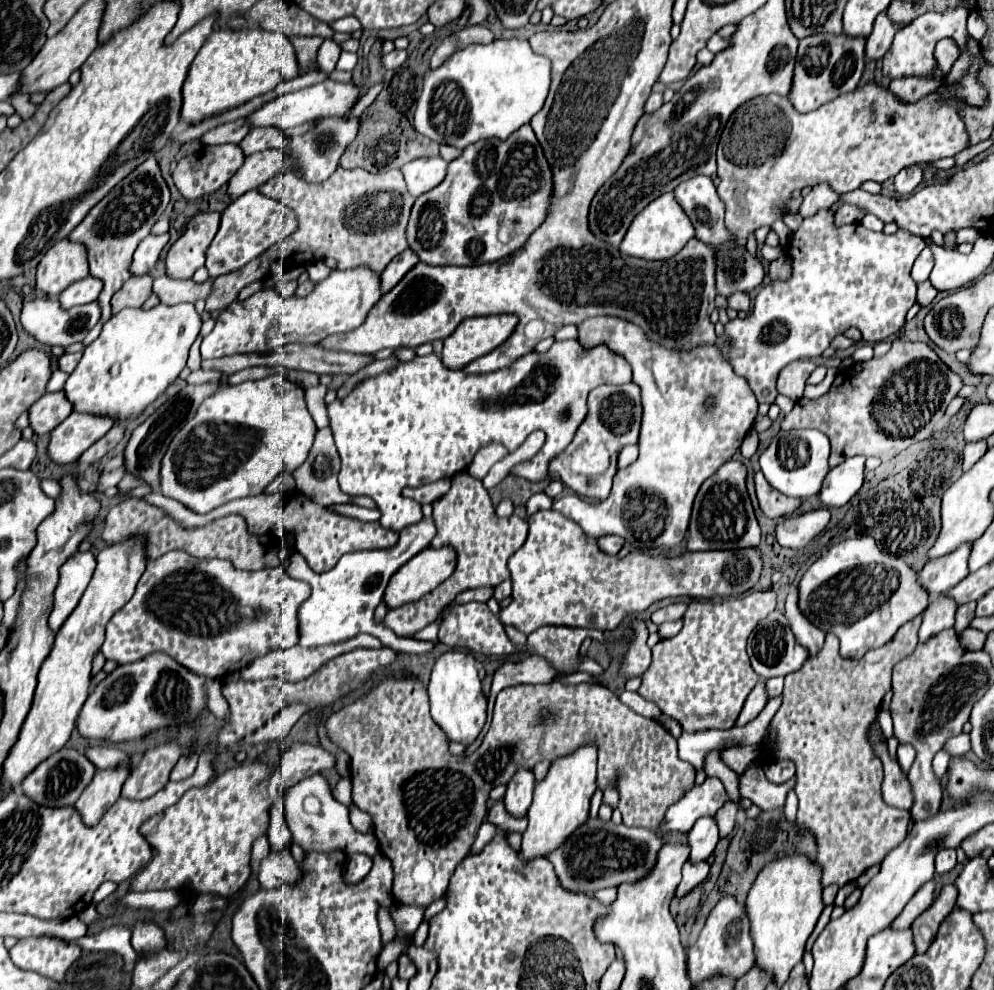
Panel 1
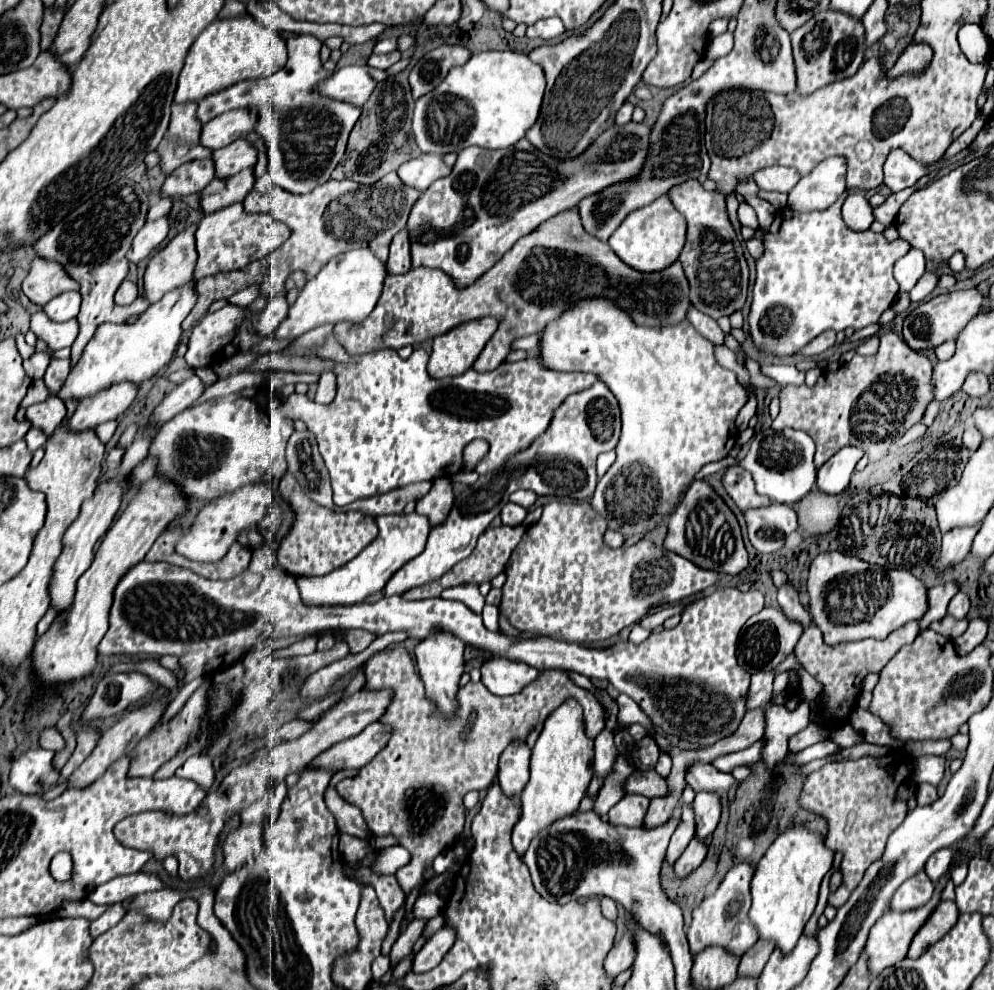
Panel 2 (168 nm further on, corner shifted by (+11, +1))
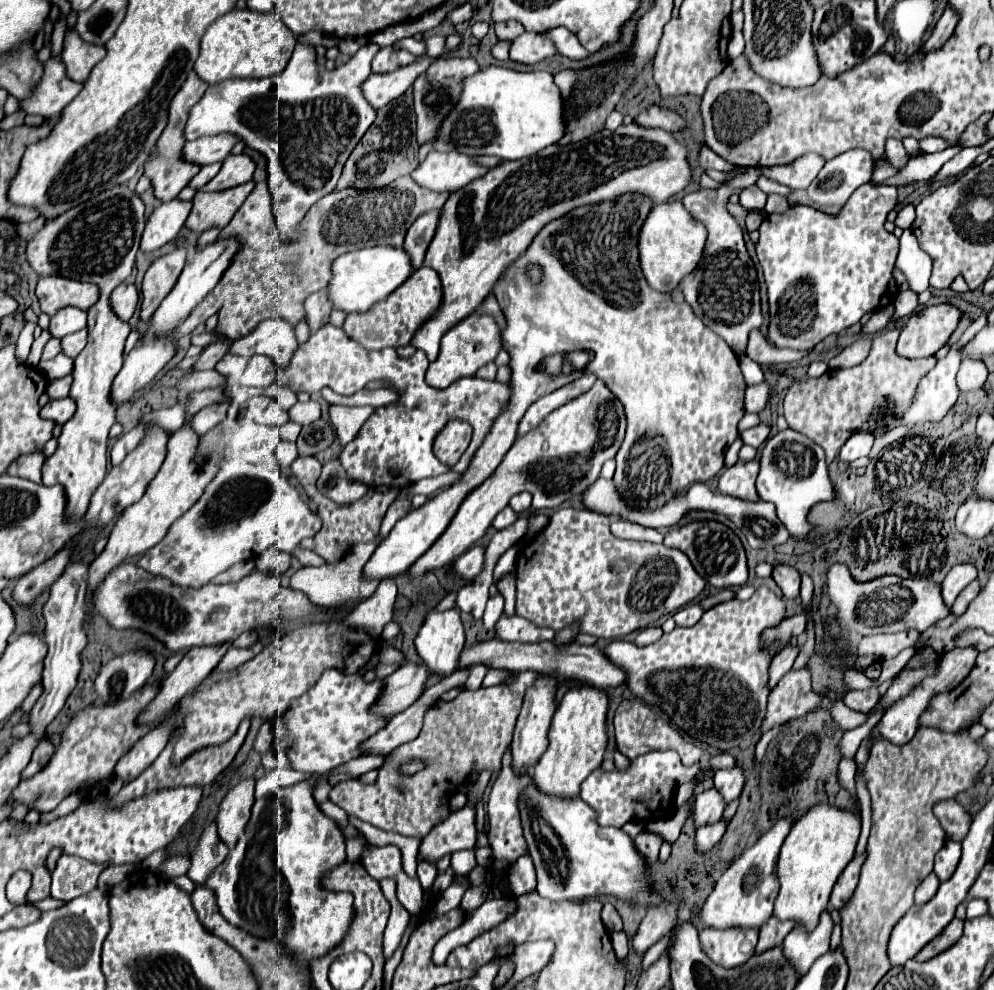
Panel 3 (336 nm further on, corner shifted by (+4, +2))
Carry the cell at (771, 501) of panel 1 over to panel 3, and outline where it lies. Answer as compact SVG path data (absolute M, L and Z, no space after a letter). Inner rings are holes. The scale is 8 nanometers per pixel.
M738 460L732 468L726 468L718 480L718 490L728 496L736 496L740 500L758 500L756 494L756 476L758 476L758 460Z

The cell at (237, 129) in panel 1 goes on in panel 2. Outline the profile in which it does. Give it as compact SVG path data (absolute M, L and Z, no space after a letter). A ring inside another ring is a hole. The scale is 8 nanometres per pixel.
M195 103L171 107L171 123L157 151L161 153L161 167L165 175L183 165L185 161L211 157L211 151L201 145L203 123L197 119Z

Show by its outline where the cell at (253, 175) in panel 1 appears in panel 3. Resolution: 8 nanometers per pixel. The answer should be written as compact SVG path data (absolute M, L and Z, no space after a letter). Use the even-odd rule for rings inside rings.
M254 182L240 184L224 192L198 192L194 196L194 210L190 212L186 226L192 232L206 232L208 228L224 228L236 210L244 204L246 196L252 192Z

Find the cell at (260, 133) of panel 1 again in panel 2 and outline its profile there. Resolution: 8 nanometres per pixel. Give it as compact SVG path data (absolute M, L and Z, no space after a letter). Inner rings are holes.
M237 139L231 145L213 151L213 161L217 165L217 177L225 179L239 173L245 167L255 165L257 149L247 139Z

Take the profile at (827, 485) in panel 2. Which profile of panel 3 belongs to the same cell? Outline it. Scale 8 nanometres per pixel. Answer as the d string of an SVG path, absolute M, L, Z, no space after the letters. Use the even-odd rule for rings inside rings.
M854 432L846 440L846 444L842 446L840 460L848 464L848 462L852 462L852 460L856 460L860 456L868 456L872 444L874 444L874 436L870 432Z

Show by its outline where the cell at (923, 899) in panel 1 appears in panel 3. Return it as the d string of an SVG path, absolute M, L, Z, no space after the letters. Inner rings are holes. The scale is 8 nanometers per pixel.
M932 872L932 874L916 888L916 904L926 904L926 902L938 892L938 886L940 886L940 880L938 880L938 876Z

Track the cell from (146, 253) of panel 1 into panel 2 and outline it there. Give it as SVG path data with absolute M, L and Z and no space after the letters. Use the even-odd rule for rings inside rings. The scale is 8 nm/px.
M161 217L161 219L153 221L153 223L145 223L143 229L135 235L133 245L131 245L129 253L127 253L129 263L139 263L141 259L149 257L151 251L155 247L159 247L159 243L167 237L167 233L169 233L167 217Z

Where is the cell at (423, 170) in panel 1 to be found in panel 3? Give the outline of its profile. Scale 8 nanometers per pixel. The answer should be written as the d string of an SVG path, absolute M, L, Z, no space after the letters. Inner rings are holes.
M430 152L410 176L424 188L452 192L478 180L486 172L488 168L462 152Z

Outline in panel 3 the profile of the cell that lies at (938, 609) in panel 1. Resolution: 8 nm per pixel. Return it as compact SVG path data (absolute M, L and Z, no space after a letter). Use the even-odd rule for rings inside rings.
M958 564L958 566L954 566L948 572L948 576L944 578L944 582L942 582L944 602L948 606L952 606L956 596L962 592L962 588L966 588L974 578L976 578L976 566L974 564Z

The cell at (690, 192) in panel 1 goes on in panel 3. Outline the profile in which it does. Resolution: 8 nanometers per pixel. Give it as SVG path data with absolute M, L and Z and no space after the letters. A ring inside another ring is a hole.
M724 188L696 190L684 196L682 204L696 220L708 228L708 244L704 248L702 262L698 264L696 272L688 274L680 282L684 300L712 332L724 338L736 354L742 354L746 350L748 334L752 330L760 330L764 316L760 310L760 286L756 280L756 268L746 252L742 228L726 210L728 192Z

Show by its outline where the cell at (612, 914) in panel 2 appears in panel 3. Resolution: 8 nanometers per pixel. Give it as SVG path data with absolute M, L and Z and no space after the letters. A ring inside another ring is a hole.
M606 902L606 904L602 906L600 916L602 916L602 922L604 922L604 924L610 924L615 931L620 931L623 929L623 922L620 920L618 912L614 910L614 906L612 906L610 902Z

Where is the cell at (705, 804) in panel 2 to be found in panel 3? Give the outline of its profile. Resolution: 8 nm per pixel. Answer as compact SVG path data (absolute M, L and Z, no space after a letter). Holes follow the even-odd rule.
M736 764L730 770L716 770L714 772L714 786L718 788L718 792L724 796L724 800L736 800L742 794L746 776L740 764Z

